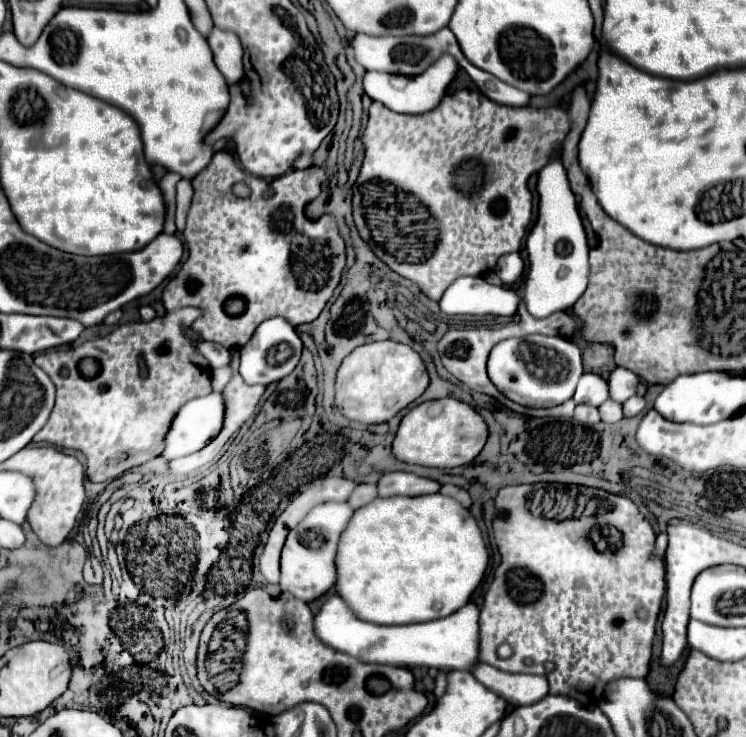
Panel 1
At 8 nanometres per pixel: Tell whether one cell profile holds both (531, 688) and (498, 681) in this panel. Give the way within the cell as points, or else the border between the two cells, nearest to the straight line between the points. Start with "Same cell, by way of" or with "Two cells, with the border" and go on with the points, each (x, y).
Same cell, by way of (516, 678)

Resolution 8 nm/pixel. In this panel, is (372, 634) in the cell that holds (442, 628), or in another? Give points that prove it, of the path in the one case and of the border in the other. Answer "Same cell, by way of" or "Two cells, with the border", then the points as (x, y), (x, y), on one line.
Same cell, by way of (407, 637)

